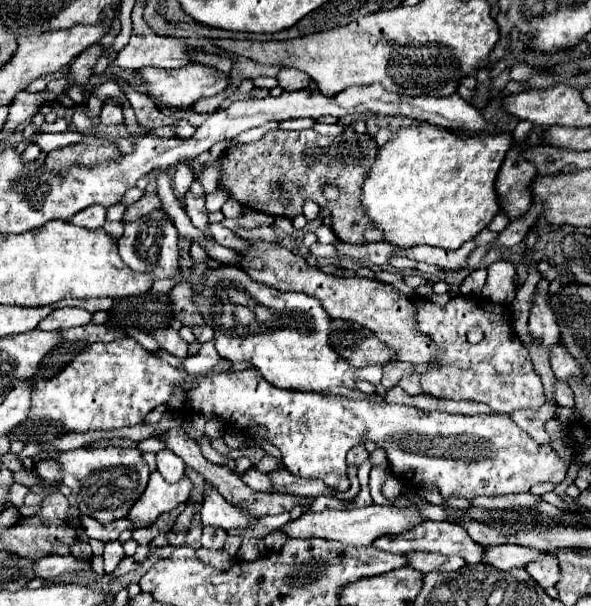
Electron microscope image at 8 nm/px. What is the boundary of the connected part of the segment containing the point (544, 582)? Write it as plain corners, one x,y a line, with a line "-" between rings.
539,553
537,561
531,561
525,565
525,571
543,587
553,587
559,581
559,565
555,553

